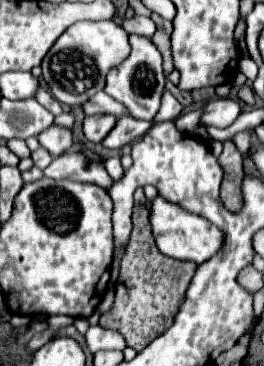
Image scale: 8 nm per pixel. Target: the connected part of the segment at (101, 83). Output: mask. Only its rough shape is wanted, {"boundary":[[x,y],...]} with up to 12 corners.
{"boundary":[[113,20],[75,22],[41,62],[43,80],[77,108],[129,54]]}

